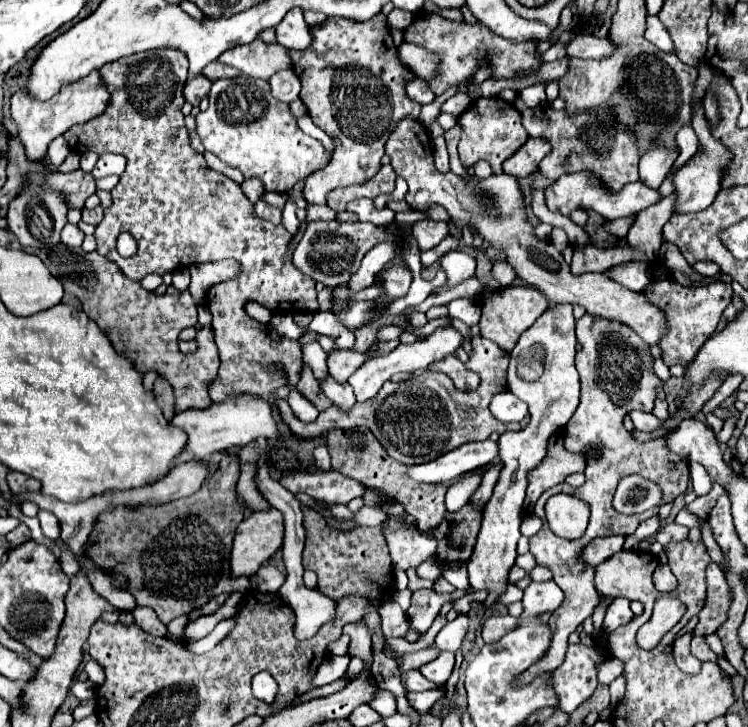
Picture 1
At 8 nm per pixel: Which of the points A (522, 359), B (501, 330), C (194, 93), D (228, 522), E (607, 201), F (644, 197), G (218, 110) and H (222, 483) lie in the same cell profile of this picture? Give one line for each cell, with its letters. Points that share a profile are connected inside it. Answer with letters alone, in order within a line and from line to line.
A
B
C
D H
E F
G

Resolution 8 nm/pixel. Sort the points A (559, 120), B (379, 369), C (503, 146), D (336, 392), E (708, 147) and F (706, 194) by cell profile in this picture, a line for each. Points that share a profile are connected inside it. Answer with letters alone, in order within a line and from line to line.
A
B
C
D
E F

